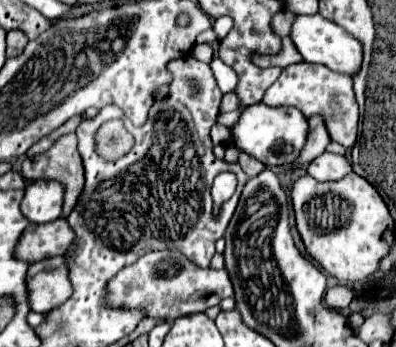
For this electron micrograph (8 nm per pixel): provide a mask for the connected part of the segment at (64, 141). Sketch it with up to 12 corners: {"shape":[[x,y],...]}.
{"shape":[[75,134],[23,160],[27,180],[57,180],[69,216],[85,182]]}

